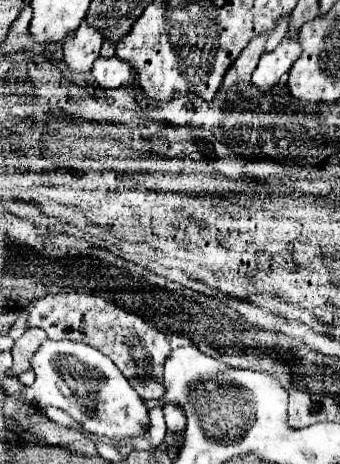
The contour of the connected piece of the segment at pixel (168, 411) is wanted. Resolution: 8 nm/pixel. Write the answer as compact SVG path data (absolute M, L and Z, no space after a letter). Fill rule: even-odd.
M167 403L167 405L163 405L163 415L165 415L167 427L164 441L167 443L167 445L173 445L173 435L179 435L179 437L183 437L185 434L185 413L181 411L181 407L179 407L179 405L175 405L175 403Z

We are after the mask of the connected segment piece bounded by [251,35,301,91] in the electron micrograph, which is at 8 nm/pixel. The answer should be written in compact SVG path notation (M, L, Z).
M299 35L283 37L277 49L261 55L259 65L253 71L253 79L251 79L253 85L257 85L261 91L271 91L271 87L281 81L281 77L291 69L291 65L299 55L301 55Z

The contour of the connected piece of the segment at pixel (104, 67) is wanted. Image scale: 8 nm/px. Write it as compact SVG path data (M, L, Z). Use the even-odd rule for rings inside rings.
M117 55L113 57L99 57L91 69L93 79L101 87L119 87L135 83L137 75L133 73L133 67L129 61L121 61Z

